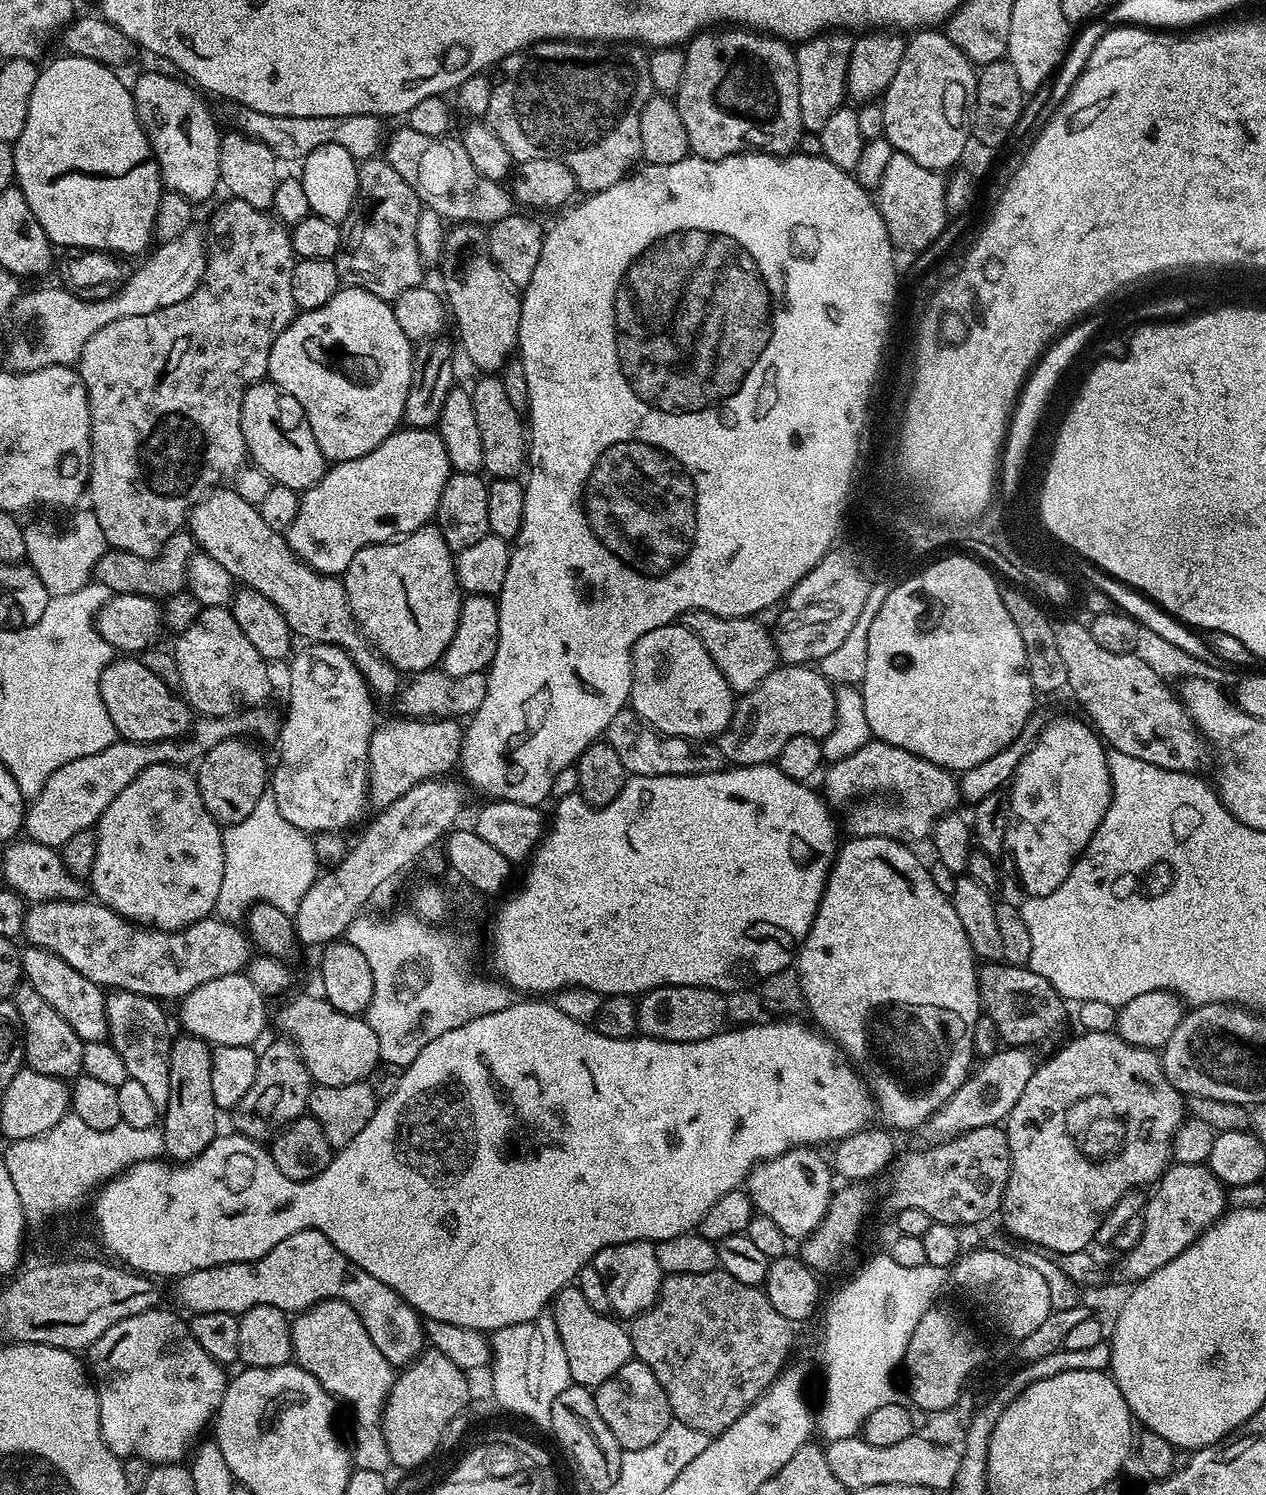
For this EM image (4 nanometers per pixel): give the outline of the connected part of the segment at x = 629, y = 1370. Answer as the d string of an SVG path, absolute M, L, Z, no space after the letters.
M633 1359L618 1370L606 1382L602 1382L595 1389L598 1414L602 1414L602 1422L610 1426L610 1434L620 1443L624 1452L642 1450L658 1438L662 1438L662 1430L673 1423L674 1417L670 1410L670 1402L666 1398L666 1390L662 1390L662 1382L654 1378L654 1370L646 1366L641 1360Z

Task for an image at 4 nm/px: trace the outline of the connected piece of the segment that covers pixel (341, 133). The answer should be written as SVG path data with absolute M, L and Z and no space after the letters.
M253 108L243 109L244 124L242 131L250 138L262 142L272 148L277 161L296 160L302 162L318 146L346 146L350 154L357 162L371 160L376 152L385 147L386 131L385 121L379 116L367 116L366 114L354 114L353 116L327 116L326 118L294 118L293 116L275 116L274 114L262 114Z

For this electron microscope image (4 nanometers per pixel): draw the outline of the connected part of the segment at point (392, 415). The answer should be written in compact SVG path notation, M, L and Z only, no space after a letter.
M355 286L341 287L340 291L326 302L326 306L318 306L309 312L300 312L292 317L292 321L278 334L274 346L270 350L270 362L268 363L267 379L271 380L281 393L290 395L296 399L298 407L304 411L306 427L314 434L314 442L318 442L318 450L322 450L325 461L339 462L341 460L353 460L370 454L379 446L386 437L392 435L401 427L404 419L404 407L406 406L406 394L412 385L412 357L414 355L413 341L406 338L402 326L398 326L398 318L394 318L394 310L389 301L370 294L365 288Z

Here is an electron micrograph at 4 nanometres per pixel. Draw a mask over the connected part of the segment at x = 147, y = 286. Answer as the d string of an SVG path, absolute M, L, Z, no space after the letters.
M190 227L178 234L178 238L163 241L160 249L156 253L153 251L147 257L149 260L129 275L120 291L105 300L83 300L64 286L40 288L37 292L25 291L16 301L14 312L32 323L33 332L29 336L18 337L9 346L7 367L13 372L33 372L55 364L75 365L82 354L82 346L86 346L102 326L110 326L110 322L118 322L122 318L154 314L154 310L162 310L190 298L204 279L208 265L206 236L198 228Z

